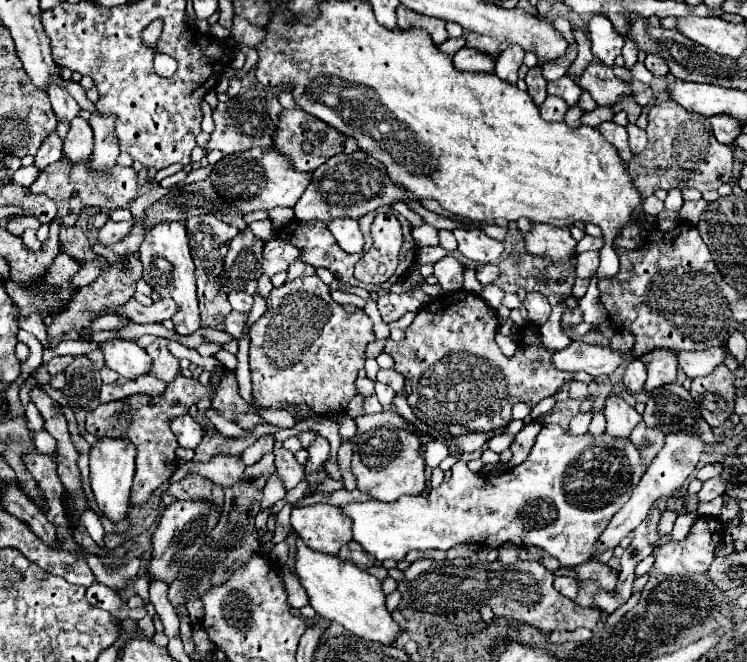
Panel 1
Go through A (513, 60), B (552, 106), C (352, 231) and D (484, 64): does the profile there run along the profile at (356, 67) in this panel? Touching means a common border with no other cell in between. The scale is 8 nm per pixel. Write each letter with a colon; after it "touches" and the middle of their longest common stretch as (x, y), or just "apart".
A: touches (502, 79)
B: touches (547, 120)
C: apart
D: touches (468, 71)

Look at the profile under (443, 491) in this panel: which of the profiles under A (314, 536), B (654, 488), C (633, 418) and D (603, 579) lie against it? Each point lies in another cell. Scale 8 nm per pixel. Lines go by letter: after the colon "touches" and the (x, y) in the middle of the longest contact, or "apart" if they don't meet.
A: touches (349, 519)
B: touches (618, 511)
C: touches (615, 436)
D: touches (579, 564)

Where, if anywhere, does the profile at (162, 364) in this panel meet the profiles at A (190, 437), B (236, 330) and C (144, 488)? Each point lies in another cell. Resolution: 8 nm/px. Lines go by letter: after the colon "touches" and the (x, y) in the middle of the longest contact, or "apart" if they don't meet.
A: apart
B: apart
C: touches (174, 377)

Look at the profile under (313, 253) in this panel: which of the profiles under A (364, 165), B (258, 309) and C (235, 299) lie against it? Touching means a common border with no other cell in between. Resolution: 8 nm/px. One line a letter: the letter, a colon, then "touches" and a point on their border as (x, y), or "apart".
A: touches (311, 220)
B: apart
C: apart

